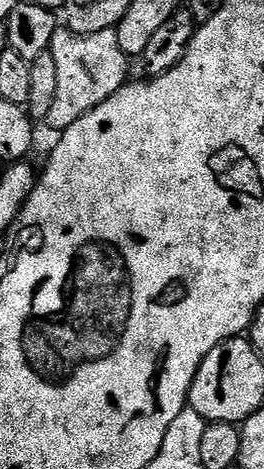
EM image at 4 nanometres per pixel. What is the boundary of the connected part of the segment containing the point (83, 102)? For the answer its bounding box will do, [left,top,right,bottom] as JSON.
[46,26,128,132]

